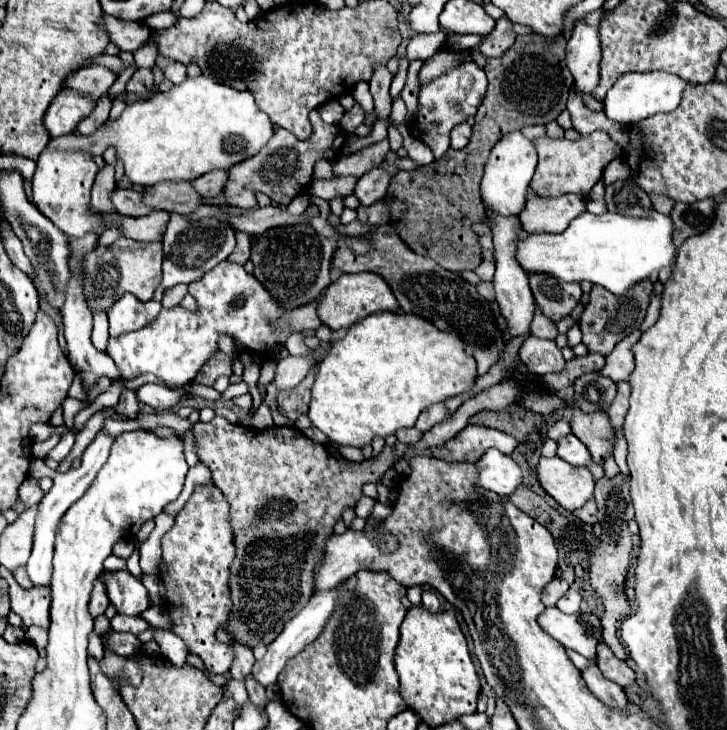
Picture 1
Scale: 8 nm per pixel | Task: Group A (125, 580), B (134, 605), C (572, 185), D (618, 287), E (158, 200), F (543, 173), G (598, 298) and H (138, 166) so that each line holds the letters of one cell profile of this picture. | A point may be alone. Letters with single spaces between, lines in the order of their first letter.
A B
C F
D
E
G
H

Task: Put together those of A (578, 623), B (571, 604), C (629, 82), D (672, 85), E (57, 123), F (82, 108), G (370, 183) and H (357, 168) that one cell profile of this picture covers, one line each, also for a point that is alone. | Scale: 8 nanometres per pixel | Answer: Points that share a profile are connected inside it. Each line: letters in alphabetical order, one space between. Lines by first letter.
A
B
C D
E F
G
H

